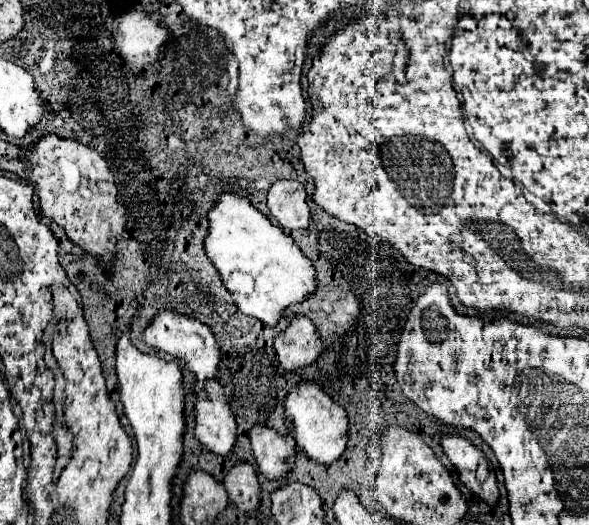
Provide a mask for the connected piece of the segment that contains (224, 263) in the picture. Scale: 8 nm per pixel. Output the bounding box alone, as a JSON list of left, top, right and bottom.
[204,193,314,325]

